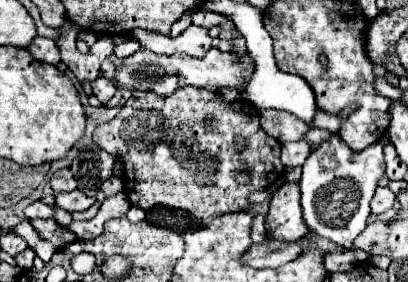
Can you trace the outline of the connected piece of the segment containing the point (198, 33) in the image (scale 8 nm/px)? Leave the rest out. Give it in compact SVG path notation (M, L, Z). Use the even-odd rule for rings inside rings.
M191 25L189 29L185 29L185 33L181 33L179 37L167 37L151 31L135 31L131 35L133 39L139 41L141 47L149 51L153 49L155 53L163 53L163 55L187 53L193 57L201 57L201 55L207 55L213 41L209 35L209 29L203 29L197 25Z

